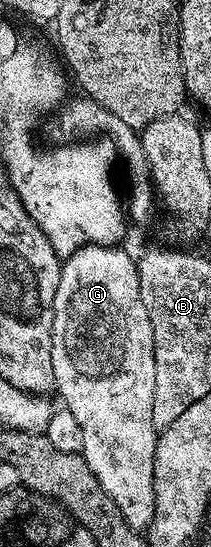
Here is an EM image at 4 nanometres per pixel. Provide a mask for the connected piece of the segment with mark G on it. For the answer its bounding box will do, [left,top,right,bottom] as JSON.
[52,244,160,530]

